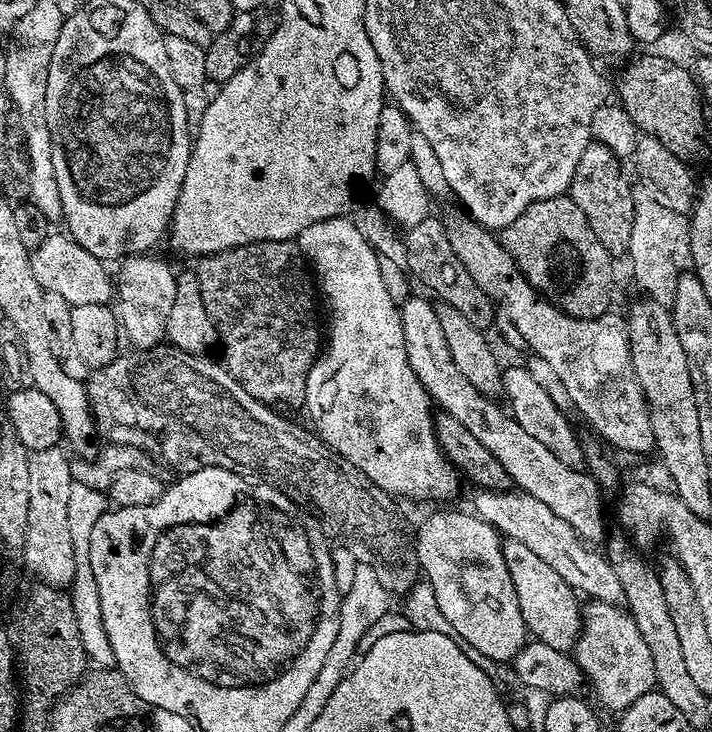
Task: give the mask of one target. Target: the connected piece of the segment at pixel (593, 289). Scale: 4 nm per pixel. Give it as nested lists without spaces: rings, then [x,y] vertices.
[[[555,196],[526,206],[503,228],[502,243],[516,267],[553,304],[585,318],[603,316],[611,309],[614,258],[594,238],[586,214],[578,210],[571,196]]]

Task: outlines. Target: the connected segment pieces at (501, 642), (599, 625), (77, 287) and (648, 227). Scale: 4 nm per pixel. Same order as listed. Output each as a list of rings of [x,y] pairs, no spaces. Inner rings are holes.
[[[468,512],[434,513],[421,526],[420,533],[414,536],[416,557],[423,579],[433,586],[439,609],[453,626],[456,636],[467,647],[474,647],[486,658],[512,662],[526,643],[522,606],[518,606],[518,594],[514,594],[514,581],[506,566],[501,535],[487,521]]]
[[[589,599],[587,603],[582,608],[584,629],[581,632],[579,629],[574,640],[574,657],[587,683],[592,683],[597,698],[613,714],[619,714],[638,702],[642,694],[656,688],[654,658],[650,658],[650,650],[646,647],[642,634],[638,634],[634,618],[623,607],[593,599]]]
[[[49,234],[37,248],[31,249],[34,278],[44,287],[45,292],[62,294],[66,302],[73,306],[108,304],[114,296],[114,280],[108,277],[105,261],[94,258],[90,250],[73,240],[67,234]]]
[[[639,186],[633,187],[634,230],[630,233],[627,263],[632,263],[632,276],[643,295],[655,304],[671,305],[680,275],[689,271],[690,254],[689,217],[683,212],[666,210],[666,206],[654,202],[650,194]]]

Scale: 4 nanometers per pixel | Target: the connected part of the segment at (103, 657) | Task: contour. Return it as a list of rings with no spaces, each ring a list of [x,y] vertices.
[[[76,492],[76,524],[72,527],[70,542],[74,550],[76,573],[70,585],[70,595],[74,606],[74,618],[78,618],[78,634],[82,637],[82,650],[96,668],[116,668],[114,646],[106,638],[106,626],[102,626],[102,602],[98,602],[98,582],[94,582],[94,570],[88,567],[90,560],[90,533],[98,523],[98,518],[106,510],[106,500],[92,500],[92,492]]]

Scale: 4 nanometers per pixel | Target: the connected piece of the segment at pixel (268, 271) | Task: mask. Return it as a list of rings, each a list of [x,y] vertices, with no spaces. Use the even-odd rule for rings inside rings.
[[[259,240],[258,242],[254,242],[253,244],[243,244],[242,246],[238,246],[237,248],[231,248],[229,252],[215,252],[214,254],[210,254],[209,256],[199,257],[195,261],[194,271],[196,277],[198,278],[198,286],[202,286],[202,302],[206,302],[206,310],[210,314],[210,318],[214,322],[214,326],[218,330],[218,334],[220,335],[219,347],[221,349],[224,348],[224,360],[222,359],[223,367],[227,368],[228,372],[232,377],[235,378],[238,383],[240,383],[243,388],[254,397],[255,400],[261,400],[263,404],[269,406],[281,406],[280,404],[285,404],[288,408],[300,408],[304,403],[304,399],[306,398],[306,382],[308,381],[308,375],[310,374],[310,370],[316,365],[316,358],[320,355],[322,351],[322,320],[316,317],[316,300],[318,304],[318,292],[314,287],[314,276],[310,271],[309,261],[306,259],[303,252],[300,250],[299,243],[296,240]]]

